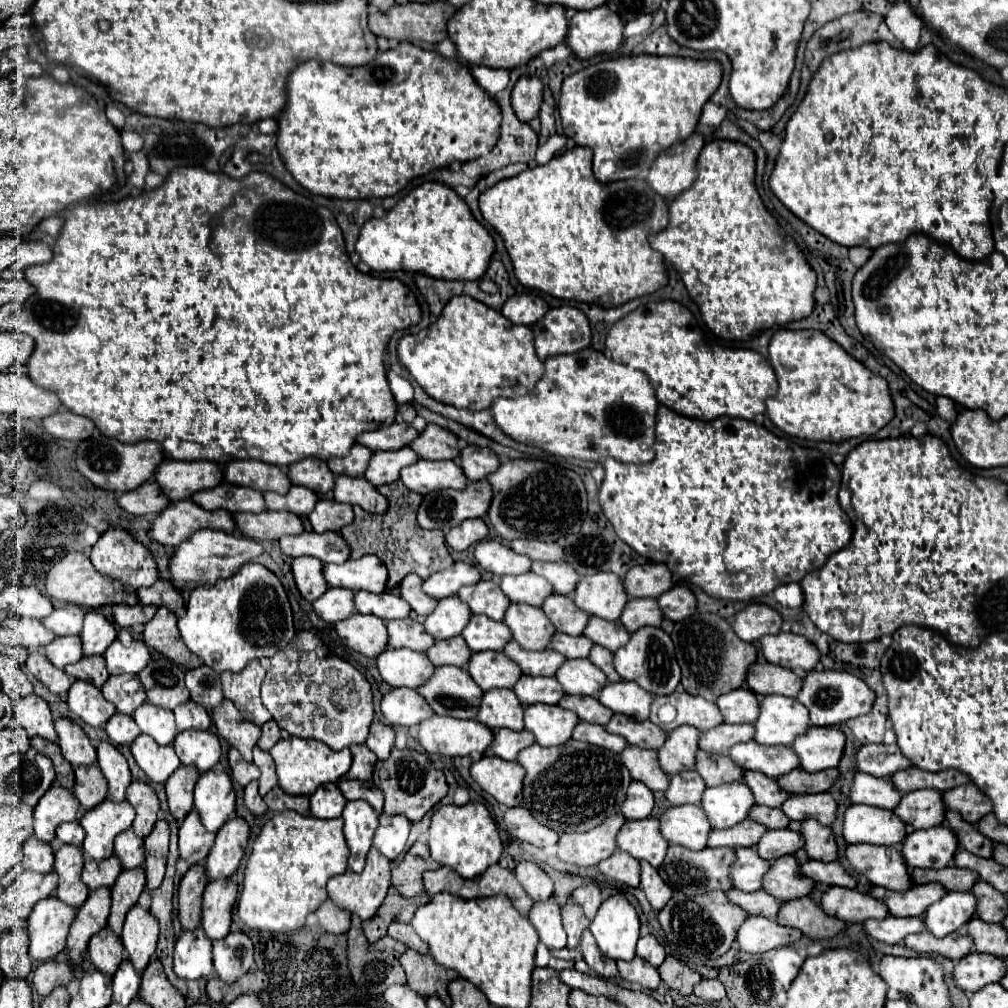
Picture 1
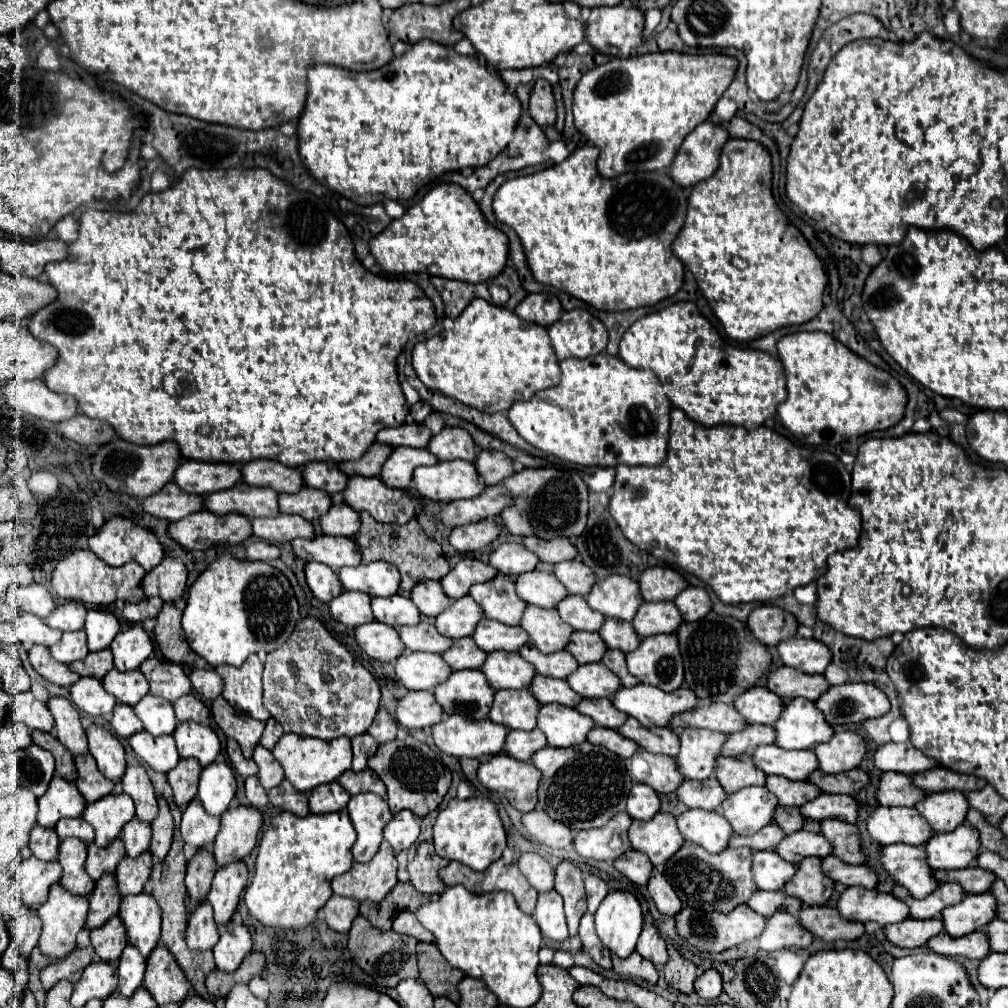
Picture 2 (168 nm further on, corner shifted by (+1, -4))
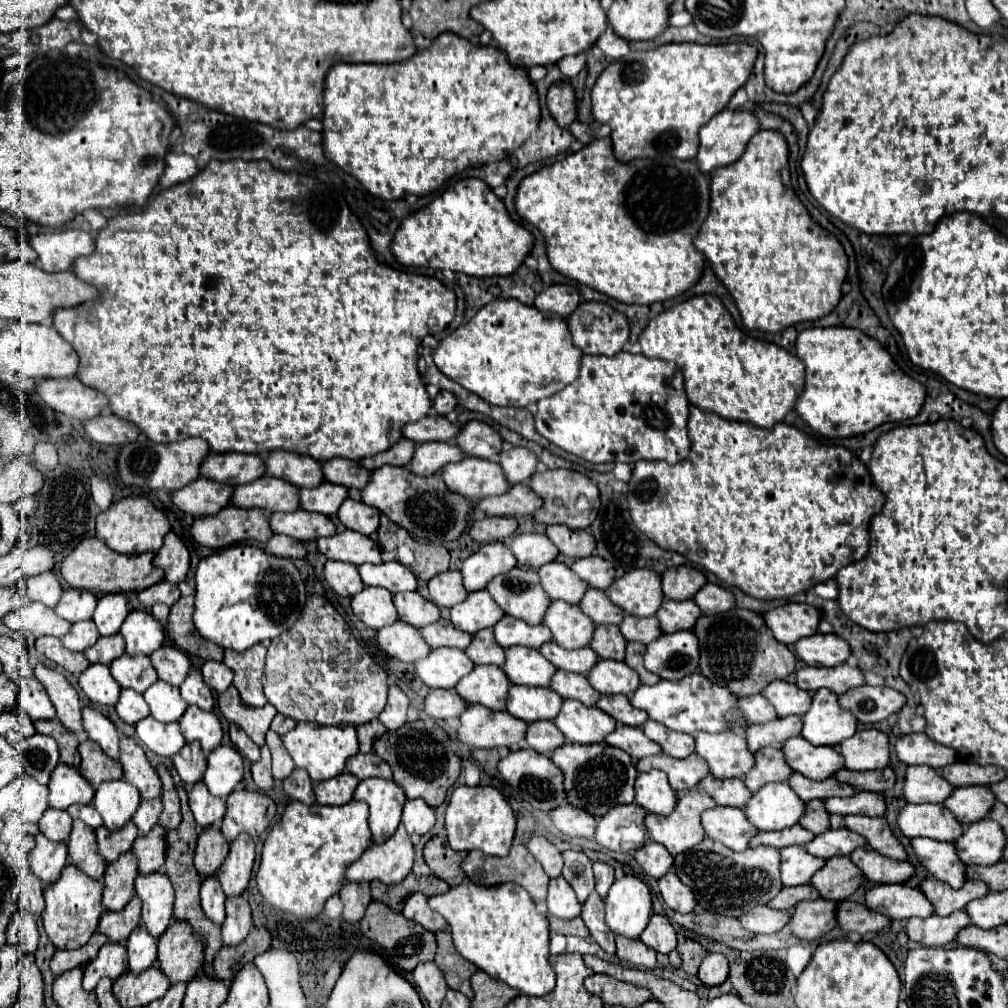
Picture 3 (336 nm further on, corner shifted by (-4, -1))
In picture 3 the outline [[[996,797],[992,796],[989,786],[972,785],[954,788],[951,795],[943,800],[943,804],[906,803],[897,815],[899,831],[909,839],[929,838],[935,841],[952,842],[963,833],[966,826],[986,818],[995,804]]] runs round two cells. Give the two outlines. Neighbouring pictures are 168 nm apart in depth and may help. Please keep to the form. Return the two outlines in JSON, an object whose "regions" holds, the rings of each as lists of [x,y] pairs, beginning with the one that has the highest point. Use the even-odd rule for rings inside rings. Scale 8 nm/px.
{"regions":[[[[972,785],[954,788],[943,800],[943,807],[966,827],[986,818],[995,802],[996,797],[992,796],[989,786]]],[[[906,803],[897,815],[899,831],[909,839],[929,838],[952,842],[963,833],[964,825],[952,816],[943,804]]]]}

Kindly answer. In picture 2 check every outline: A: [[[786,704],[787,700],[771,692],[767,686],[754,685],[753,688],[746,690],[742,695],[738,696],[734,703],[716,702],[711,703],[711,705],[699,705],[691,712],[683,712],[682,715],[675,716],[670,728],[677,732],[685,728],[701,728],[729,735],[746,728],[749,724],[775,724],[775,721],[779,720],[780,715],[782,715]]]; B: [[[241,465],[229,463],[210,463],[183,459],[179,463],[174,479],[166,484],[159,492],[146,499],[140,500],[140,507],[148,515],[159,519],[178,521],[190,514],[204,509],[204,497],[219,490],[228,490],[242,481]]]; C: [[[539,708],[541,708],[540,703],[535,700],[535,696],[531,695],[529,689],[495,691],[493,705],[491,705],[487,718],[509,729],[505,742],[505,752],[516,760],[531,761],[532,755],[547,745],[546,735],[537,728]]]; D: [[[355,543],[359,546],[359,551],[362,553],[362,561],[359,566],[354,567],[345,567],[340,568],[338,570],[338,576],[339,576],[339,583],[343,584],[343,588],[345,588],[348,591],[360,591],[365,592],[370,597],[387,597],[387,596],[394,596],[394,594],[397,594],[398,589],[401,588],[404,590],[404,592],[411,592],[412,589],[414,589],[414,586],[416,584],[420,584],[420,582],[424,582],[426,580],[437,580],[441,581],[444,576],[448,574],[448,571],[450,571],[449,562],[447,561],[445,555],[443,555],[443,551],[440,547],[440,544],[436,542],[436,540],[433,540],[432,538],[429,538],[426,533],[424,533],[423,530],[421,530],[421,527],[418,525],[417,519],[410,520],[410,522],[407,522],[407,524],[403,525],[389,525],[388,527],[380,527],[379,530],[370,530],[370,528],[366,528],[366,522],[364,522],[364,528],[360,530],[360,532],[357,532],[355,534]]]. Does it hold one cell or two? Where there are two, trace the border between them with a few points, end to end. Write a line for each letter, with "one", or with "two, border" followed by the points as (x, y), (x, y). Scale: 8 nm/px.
A: two, border (733, 703), (732, 705), (746, 720), (747, 724)
B: two, border (173, 482), (184, 491), (204, 496)
C: two, border (536, 727), (529, 730), (509, 730)
D: two, border (360, 563), (370, 563), (375, 559), (388, 561), (399, 571), (399, 587)

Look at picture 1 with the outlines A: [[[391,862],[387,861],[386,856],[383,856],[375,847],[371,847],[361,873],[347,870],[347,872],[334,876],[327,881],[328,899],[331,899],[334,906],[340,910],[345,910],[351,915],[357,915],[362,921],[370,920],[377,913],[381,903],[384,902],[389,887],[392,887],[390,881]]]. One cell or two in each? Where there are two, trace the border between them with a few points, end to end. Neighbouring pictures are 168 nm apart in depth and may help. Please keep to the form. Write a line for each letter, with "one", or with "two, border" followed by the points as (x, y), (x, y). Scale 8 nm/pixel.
A: one

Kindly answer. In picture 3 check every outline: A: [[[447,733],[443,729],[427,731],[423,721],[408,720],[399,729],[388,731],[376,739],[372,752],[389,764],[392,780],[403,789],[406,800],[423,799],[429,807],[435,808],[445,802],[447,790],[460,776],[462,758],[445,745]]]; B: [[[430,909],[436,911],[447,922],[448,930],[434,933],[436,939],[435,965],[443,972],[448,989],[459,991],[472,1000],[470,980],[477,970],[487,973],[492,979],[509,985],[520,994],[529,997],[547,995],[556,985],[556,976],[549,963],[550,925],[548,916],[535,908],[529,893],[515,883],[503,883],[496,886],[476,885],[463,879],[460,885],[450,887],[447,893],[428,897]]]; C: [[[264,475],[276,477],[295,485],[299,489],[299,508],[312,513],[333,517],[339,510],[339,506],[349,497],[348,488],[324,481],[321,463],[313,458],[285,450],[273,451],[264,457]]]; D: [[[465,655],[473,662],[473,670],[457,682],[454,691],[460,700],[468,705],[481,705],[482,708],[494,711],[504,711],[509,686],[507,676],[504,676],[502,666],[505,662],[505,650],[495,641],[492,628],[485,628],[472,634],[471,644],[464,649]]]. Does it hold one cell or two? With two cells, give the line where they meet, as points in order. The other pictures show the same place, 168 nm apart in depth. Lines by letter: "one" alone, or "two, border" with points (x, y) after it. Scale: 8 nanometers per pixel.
A: one
B: two, border (448, 930), (454, 949), (478, 969)
C: two, border (323, 479), (316, 486), (299, 489)
D: two, border (474, 666), (491, 663), (501, 667)

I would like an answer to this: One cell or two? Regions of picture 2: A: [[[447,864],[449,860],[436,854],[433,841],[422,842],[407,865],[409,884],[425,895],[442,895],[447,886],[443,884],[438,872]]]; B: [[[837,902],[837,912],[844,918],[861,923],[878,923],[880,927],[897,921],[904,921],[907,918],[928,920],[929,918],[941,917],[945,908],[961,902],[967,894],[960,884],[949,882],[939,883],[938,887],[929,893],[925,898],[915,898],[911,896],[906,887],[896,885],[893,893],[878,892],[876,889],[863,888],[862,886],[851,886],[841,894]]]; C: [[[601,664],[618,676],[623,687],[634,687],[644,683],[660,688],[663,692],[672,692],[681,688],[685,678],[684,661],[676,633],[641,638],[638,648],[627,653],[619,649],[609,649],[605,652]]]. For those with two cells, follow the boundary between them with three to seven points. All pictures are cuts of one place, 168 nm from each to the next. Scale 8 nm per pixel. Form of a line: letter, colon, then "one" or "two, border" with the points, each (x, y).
A: one
B: two, border (892, 893), (909, 908), (911, 916)
C: two, border (626, 653), (626, 667), (629, 673), (639, 682)

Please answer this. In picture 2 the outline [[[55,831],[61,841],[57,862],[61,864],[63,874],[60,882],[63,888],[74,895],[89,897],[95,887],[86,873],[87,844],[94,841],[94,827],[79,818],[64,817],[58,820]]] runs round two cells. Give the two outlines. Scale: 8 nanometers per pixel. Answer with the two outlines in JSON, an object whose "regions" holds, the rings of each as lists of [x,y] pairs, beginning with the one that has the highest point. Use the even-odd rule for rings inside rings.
{"regions":[[[[64,817],[58,820],[55,831],[58,833],[60,841],[69,837],[76,837],[85,841],[86,845],[91,844],[95,837],[94,827],[91,827],[91,825],[81,819],[81,817]]],[[[69,837],[61,840],[57,862],[61,864],[63,874],[60,882],[63,888],[74,895],[89,897],[95,887],[95,880],[91,880],[86,873],[87,845],[85,841]]]]}

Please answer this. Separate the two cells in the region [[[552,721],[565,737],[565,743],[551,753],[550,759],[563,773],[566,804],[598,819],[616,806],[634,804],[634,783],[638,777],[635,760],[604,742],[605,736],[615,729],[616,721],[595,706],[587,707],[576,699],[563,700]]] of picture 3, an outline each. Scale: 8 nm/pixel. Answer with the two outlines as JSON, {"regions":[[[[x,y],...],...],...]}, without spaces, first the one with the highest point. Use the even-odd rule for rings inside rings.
{"regions":[[[[565,699],[552,719],[568,743],[600,743],[616,727],[616,721],[595,706],[587,707],[576,699]]],[[[565,742],[551,753],[550,759],[563,773],[564,801],[572,808],[582,809],[599,819],[616,806],[634,804],[634,783],[638,772],[635,760],[622,749],[607,742]]]]}

